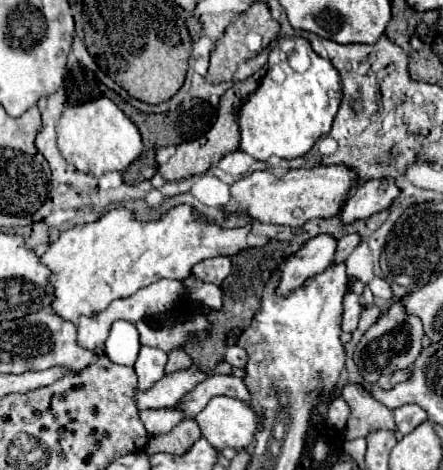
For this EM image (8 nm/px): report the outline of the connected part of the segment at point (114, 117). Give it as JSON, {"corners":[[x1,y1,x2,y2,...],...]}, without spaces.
{"corners":[[107,97,65,109,57,121,57,139,63,157,79,171,95,177,107,171,125,171,143,153,135,123]]}

